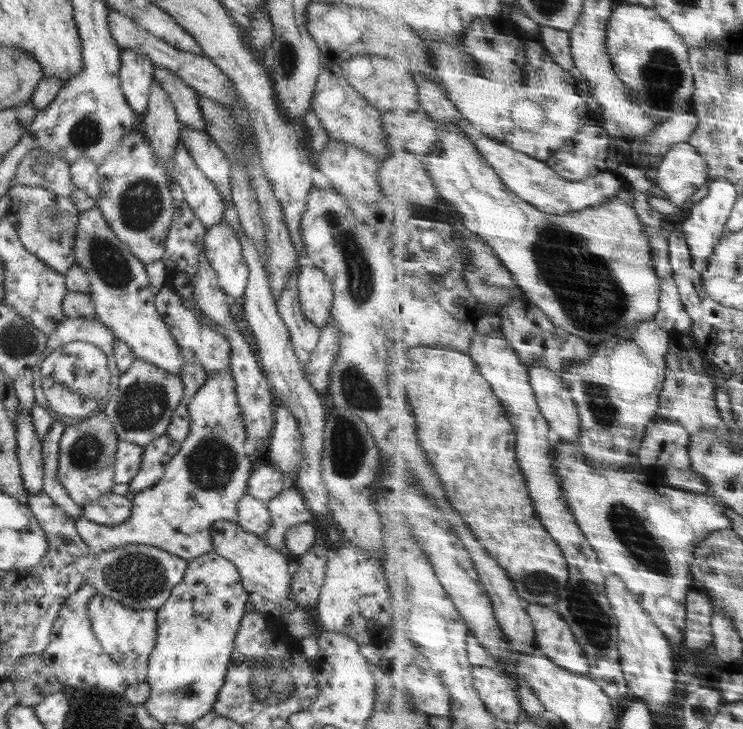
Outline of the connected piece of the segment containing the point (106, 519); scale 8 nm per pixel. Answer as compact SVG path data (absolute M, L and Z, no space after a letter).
M110 492L83 506L83 517L99 525L114 526L126 522L134 504L126 496Z

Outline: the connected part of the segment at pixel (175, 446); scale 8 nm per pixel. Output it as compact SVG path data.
M168 437L155 438L147 446L144 446L141 463L136 476L129 482L131 491L137 493L142 489L155 485L163 477L165 466L170 462L182 443Z

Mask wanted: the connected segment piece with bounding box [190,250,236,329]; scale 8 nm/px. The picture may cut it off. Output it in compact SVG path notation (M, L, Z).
M202 250L199 256L199 265L196 272L190 277L193 286L193 298L198 309L208 319L221 327L236 328L234 316L231 315L231 299L219 287L216 271L209 265L205 257L206 250Z

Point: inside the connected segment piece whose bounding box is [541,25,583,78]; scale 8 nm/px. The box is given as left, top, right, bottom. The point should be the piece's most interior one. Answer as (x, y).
(559, 43)

